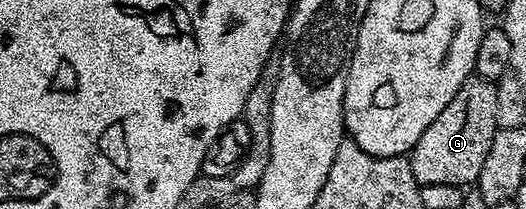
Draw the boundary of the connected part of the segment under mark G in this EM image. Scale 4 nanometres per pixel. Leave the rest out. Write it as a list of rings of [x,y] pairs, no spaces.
[[[472,77],[464,81],[461,89],[437,113],[437,121],[421,133],[417,145],[409,153],[413,177],[420,187],[425,185],[453,185],[466,188],[475,178],[484,174],[489,145],[493,145],[495,132],[500,130],[497,117],[498,86],[490,79]]]

